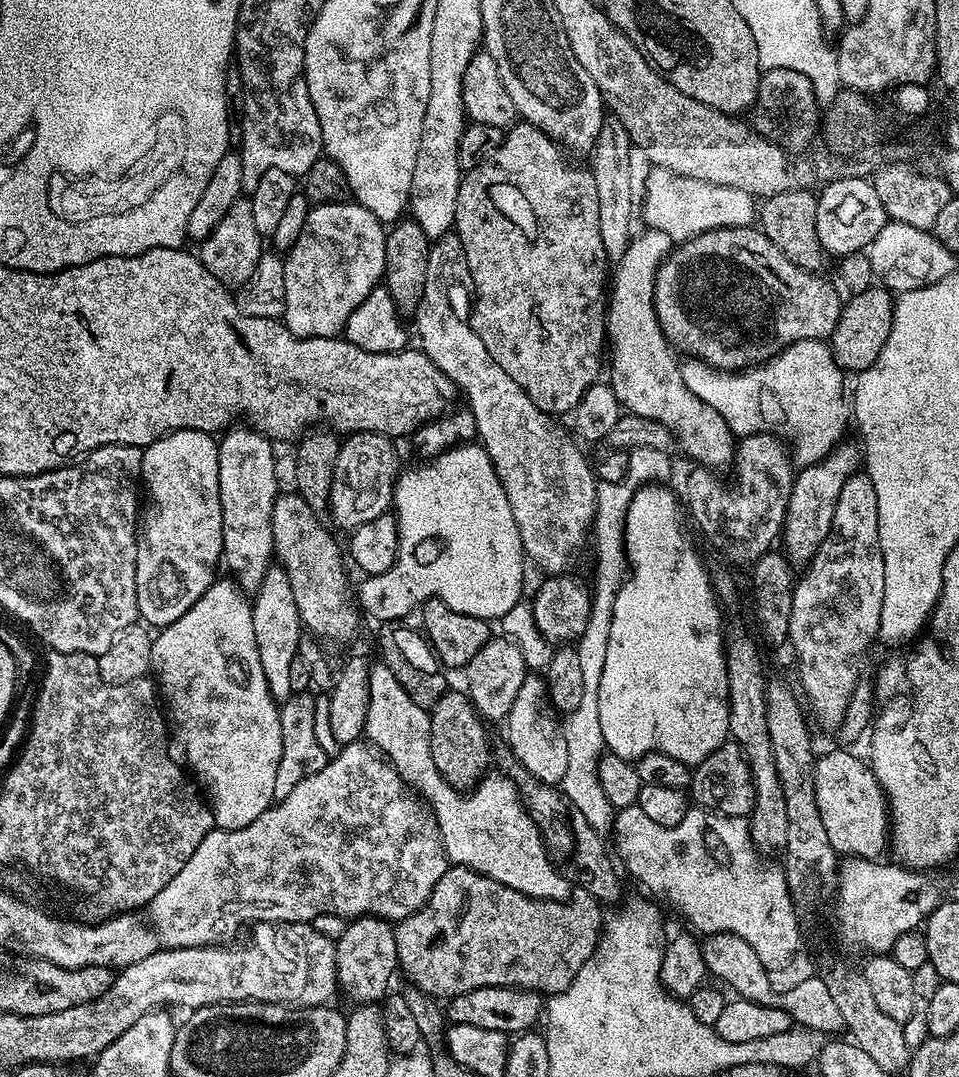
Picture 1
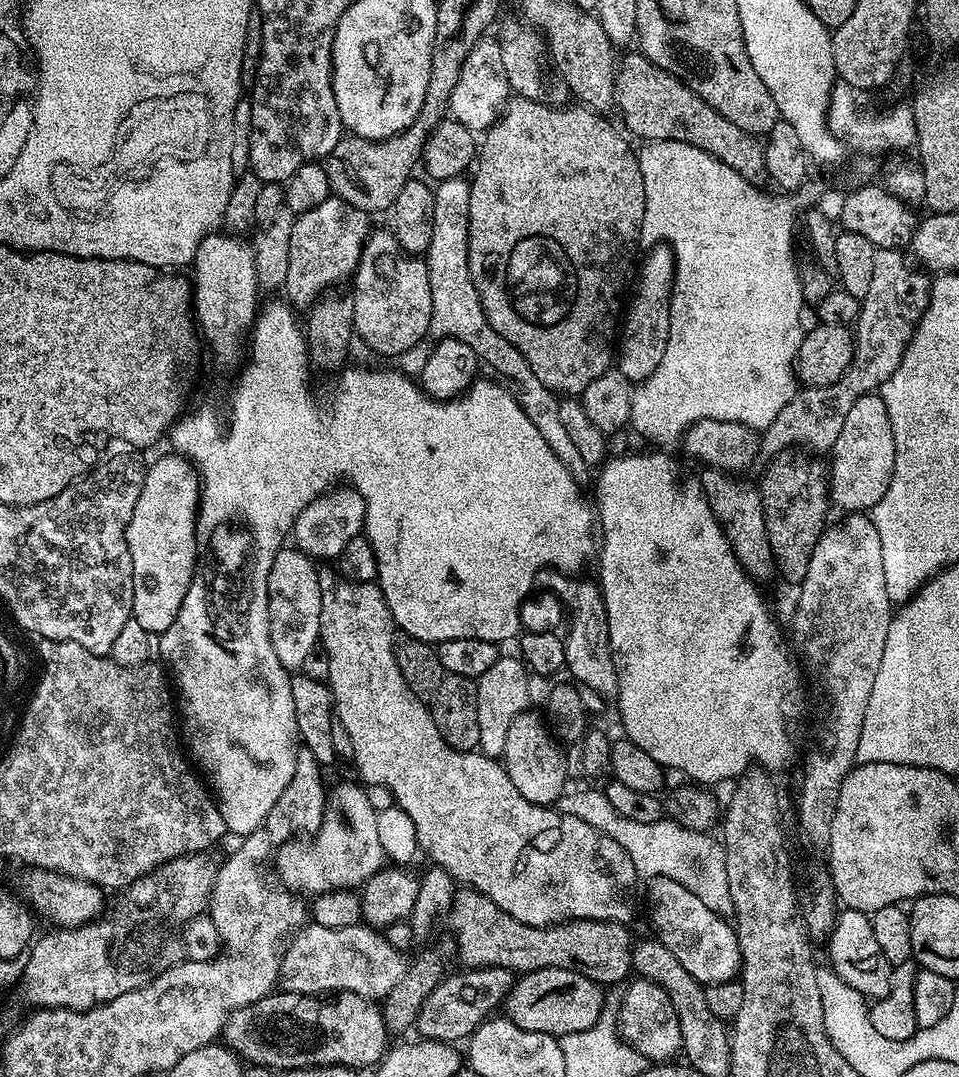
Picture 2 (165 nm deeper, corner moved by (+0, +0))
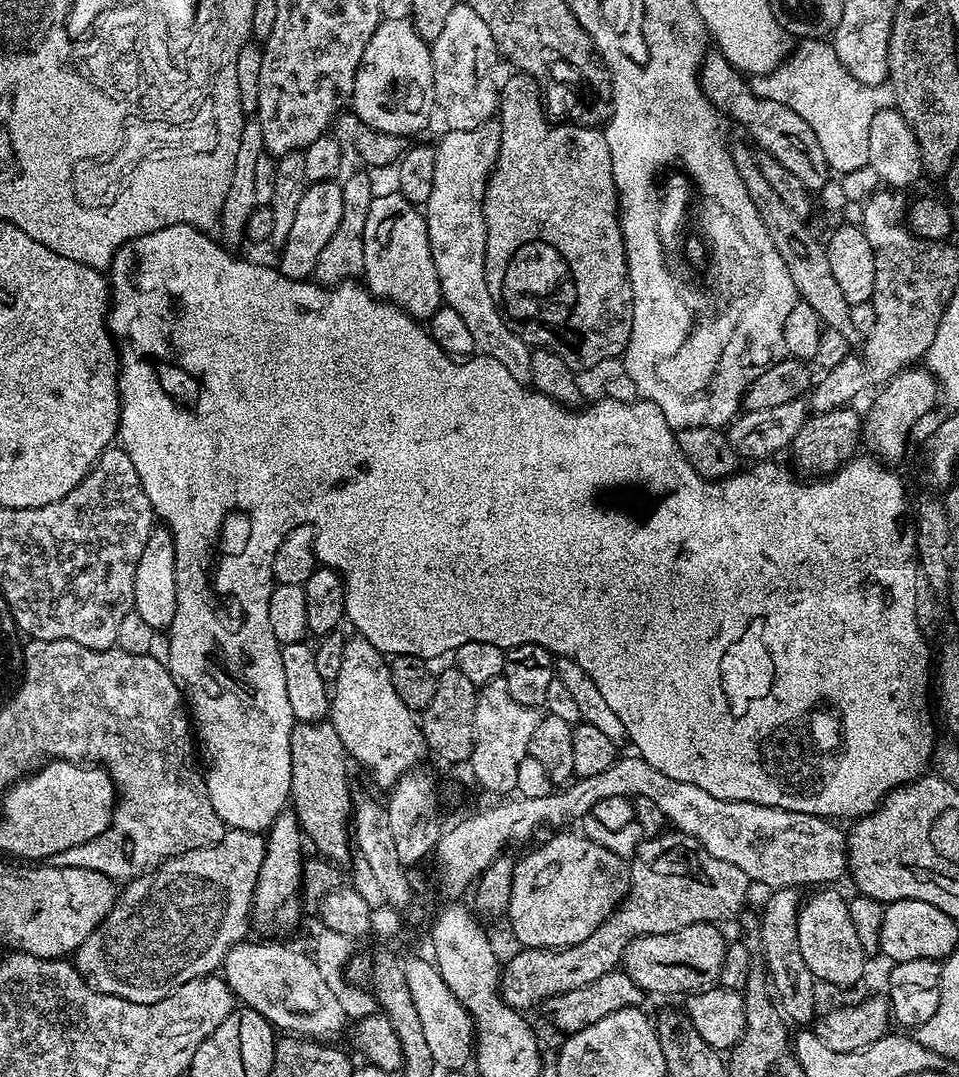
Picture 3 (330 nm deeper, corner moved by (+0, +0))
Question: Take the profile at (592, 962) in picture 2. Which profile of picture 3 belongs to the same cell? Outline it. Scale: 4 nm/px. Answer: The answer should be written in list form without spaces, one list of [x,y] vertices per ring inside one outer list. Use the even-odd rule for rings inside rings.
[[[715,923],[692,924],[681,932],[640,936],[628,943],[624,952],[622,970],[645,993],[686,992],[695,993],[715,985],[724,973],[724,959],[729,941],[719,932]]]

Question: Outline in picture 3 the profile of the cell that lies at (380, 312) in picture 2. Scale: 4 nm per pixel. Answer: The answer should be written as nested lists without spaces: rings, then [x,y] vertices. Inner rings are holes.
[[[399,191],[384,192],[373,195],[370,202],[370,214],[366,214],[366,230],[364,231],[364,249],[366,262],[362,283],[378,300],[388,304],[396,304],[402,311],[409,312],[415,320],[427,322],[442,306],[438,270],[434,270],[434,258],[430,250],[428,227],[424,221],[424,212]]]

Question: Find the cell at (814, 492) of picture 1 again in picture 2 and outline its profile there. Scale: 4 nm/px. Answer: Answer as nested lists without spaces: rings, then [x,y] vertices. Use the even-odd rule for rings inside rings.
[[[869,394],[858,398],[854,406],[850,406],[850,414],[846,414],[846,422],[838,433],[838,442],[834,442],[828,464],[828,495],[831,503],[836,504],[848,514],[860,514],[870,510],[886,494],[888,483],[894,470],[894,436],[890,430],[890,420],[886,414],[886,406],[878,394]]]

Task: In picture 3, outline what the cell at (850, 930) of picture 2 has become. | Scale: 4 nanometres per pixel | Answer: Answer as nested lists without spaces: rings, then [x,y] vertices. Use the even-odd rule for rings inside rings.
[[[816,890],[809,900],[807,897],[796,922],[796,937],[802,950],[802,960],[812,977],[844,988],[863,978],[866,954],[862,950],[862,942],[858,942],[858,930],[854,930],[846,896],[832,891],[836,890]]]

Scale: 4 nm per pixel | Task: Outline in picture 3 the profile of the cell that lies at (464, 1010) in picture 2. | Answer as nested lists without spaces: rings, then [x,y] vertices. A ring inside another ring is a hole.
[[[668,830],[665,836],[656,836],[653,840],[645,839],[643,843],[637,847],[634,855],[630,860],[630,883],[628,886],[628,894],[624,897],[619,908],[605,920],[602,926],[598,926],[598,930],[590,936],[590,938],[582,942],[570,946],[569,948],[526,948],[521,947],[520,952],[516,952],[509,958],[508,964],[502,968],[502,999],[505,1004],[517,1010],[525,1010],[524,1008],[532,1008],[548,999],[549,996],[557,996],[563,992],[570,990],[578,990],[590,986],[594,982],[598,982],[598,978],[602,978],[608,972],[617,971],[621,967],[624,952],[628,948],[628,943],[637,940],[640,936],[653,936],[654,934],[670,934],[671,932],[681,932],[684,928],[689,928],[692,924],[706,924],[709,922],[721,922],[720,920],[728,920],[731,916],[736,916],[744,908],[744,899],[748,896],[748,887],[750,881],[747,874],[742,870],[738,870],[732,874],[734,880],[726,880],[722,878],[722,866],[716,874],[716,882],[708,880],[708,888],[688,888],[686,890],[686,882],[694,880],[688,878],[688,866],[694,866],[694,862],[688,858],[692,854],[682,854],[686,852],[694,852],[699,842],[692,839],[685,832]]]

